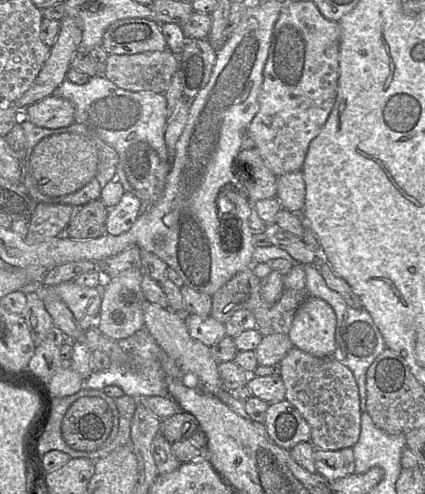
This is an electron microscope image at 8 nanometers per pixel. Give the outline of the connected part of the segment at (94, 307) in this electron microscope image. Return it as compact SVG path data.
M75 280L54 286L55 293L73 313L82 330L98 328L103 287L86 287Z

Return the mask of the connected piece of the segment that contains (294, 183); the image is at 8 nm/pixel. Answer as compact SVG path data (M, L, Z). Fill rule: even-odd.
M302 170L286 173L277 178L276 197L283 208L302 213L305 204L306 184Z

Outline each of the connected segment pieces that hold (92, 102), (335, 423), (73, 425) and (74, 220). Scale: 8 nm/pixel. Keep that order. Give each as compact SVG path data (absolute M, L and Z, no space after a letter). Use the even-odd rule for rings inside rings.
M104 75L91 77L83 84L77 85L65 79L53 95L64 97L75 107L75 122L93 129L98 136L112 146L119 156L116 174L112 180L119 181L125 192L136 195L141 200L141 193L135 190L127 179L124 162L127 149L136 142L150 144L163 160L168 160L165 144L167 126L167 102L164 93L151 91L131 92L117 87Z
M293 347L279 363L286 388L285 398L297 408L311 429L310 443L315 449L340 450L353 447L359 439L361 411L359 392L352 371L333 356L319 358Z
M82 397L67 410L62 421L62 437L74 450L92 452L109 437L113 416L99 397Z
M101 199L76 208L63 235L75 240L99 238L107 233L109 208Z

